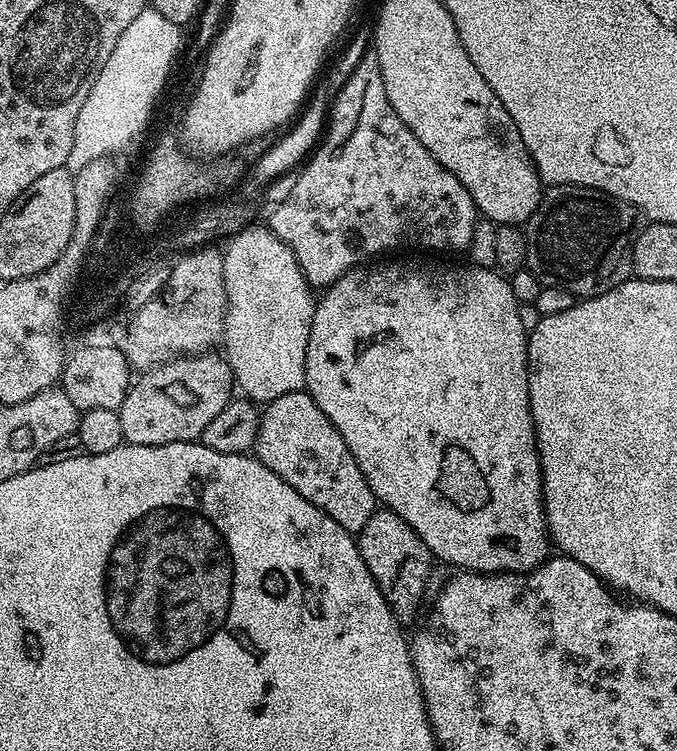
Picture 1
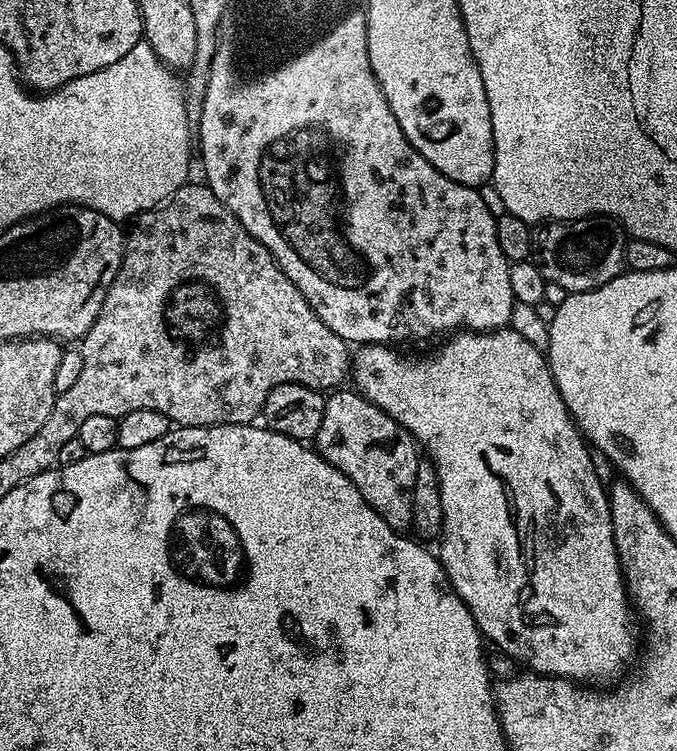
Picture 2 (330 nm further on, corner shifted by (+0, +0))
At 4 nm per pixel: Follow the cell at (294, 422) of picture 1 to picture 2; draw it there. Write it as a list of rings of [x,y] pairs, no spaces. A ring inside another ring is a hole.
[[[355,390],[344,391],[333,391],[325,399],[322,426],[318,428],[314,447],[320,457],[330,462],[330,466],[342,470],[342,474],[346,474],[350,482],[358,486],[362,498],[366,498],[366,502],[370,502],[370,506],[374,506],[374,510],[378,510],[378,514],[386,518],[386,522],[395,532],[407,533],[412,528],[412,491],[422,459],[416,439],[398,422],[394,422],[394,418],[390,418],[386,410],[374,406],[374,402]]]

